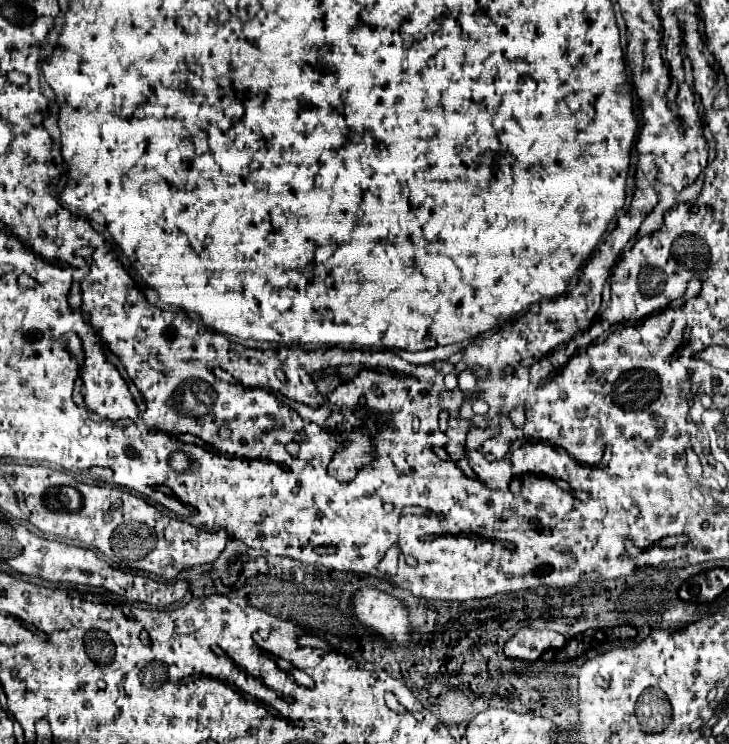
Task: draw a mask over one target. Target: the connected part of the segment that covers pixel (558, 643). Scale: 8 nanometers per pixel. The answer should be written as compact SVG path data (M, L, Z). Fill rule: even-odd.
M520 629L512 639L506 641L504 653L512 659L536 661L546 649L564 647L566 639L556 631L536 631L536 629Z

